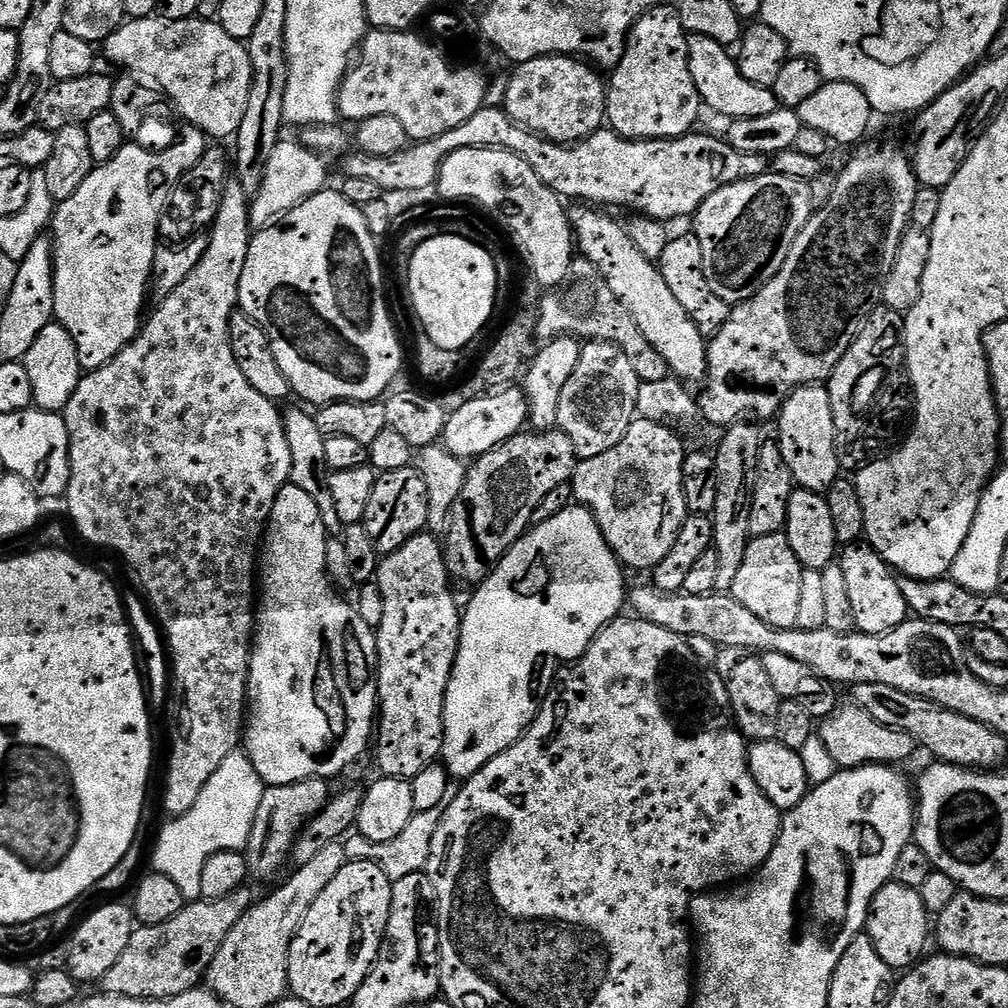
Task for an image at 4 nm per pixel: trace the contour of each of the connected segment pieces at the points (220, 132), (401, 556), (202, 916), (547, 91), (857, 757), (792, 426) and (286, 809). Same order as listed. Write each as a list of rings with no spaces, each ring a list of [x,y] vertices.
[[[153,14],[142,18],[141,20],[125,19],[120,27],[115,28],[105,40],[102,41],[102,56],[109,60],[112,64],[117,64],[120,70],[127,70],[129,73],[135,74],[141,81],[147,82],[160,89],[169,100],[172,101],[173,109],[187,122],[191,127],[199,128],[205,136],[216,142],[224,142],[227,138],[235,137],[238,126],[242,126],[242,117],[246,115],[246,102],[250,102],[250,86],[252,85],[252,67],[250,66],[250,54],[247,47],[243,43],[239,44],[236,36],[226,34],[226,30],[216,20],[201,20],[193,18],[191,20],[168,20],[165,16]]]
[[[421,534],[410,538],[410,542],[406,542],[402,546],[398,546],[396,552],[391,552],[390,555],[383,557],[380,561],[380,569],[376,572],[375,583],[382,590],[382,603],[383,603],[383,613],[382,613],[382,622],[380,623],[379,628],[375,629],[376,633],[376,699],[378,701],[378,723],[374,728],[374,750],[376,746],[376,764],[380,767],[378,770],[380,776],[389,776],[390,778],[398,778],[399,780],[406,780],[411,782],[416,775],[421,774],[422,770],[426,770],[431,764],[437,763],[441,759],[442,753],[444,751],[444,707],[446,706],[446,690],[448,689],[448,683],[452,677],[452,667],[456,665],[456,655],[460,649],[460,622],[462,619],[462,608],[461,605],[456,605],[456,596],[452,593],[453,585],[450,583],[450,577],[448,574],[448,567],[444,561],[444,549],[442,547],[441,541],[436,540],[429,534]]]
[[[245,886],[226,894],[221,900],[199,899],[185,903],[184,908],[170,922],[145,924],[133,931],[126,950],[122,950],[122,958],[114,962],[114,967],[103,978],[103,991],[122,994],[126,998],[174,998],[174,994],[182,994],[186,990],[197,987],[205,979],[210,962],[214,962],[214,954],[222,946],[226,934],[234,930],[236,923],[251,910],[254,903],[251,887]]]
[[[539,56],[525,64],[515,65],[511,70],[512,77],[504,88],[502,107],[515,124],[521,124],[555,144],[577,144],[605,127],[608,115],[606,80],[589,61],[575,56]]]
[[[845,704],[845,708],[844,705],[837,707],[829,716],[823,717],[818,728],[818,735],[826,742],[826,750],[830,750],[837,769],[860,768],[864,764],[900,766],[903,765],[903,760],[910,759],[918,752],[917,742],[910,738],[910,734],[882,726],[882,722],[870,718],[870,714],[866,714],[866,710],[862,710],[857,704]]]
[[[803,384],[795,388],[788,401],[780,407],[778,443],[786,466],[790,466],[792,483],[807,492],[827,493],[829,486],[841,475],[836,453],[834,410],[830,410],[830,394],[824,384]]]
[[[321,778],[265,787],[260,811],[264,814],[272,812],[272,817],[268,820],[268,833],[264,836],[264,845],[261,846],[256,860],[254,856],[255,875],[257,872],[260,876],[276,876],[283,870],[284,864],[286,868],[292,854],[292,847],[296,842],[296,837],[300,835],[300,831],[313,816],[319,814],[328,805],[330,799],[328,784],[327,779]]]

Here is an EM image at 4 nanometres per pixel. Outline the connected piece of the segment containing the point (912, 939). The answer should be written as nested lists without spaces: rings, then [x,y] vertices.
[[[889,882],[878,890],[868,911],[866,934],[874,942],[874,950],[882,962],[894,970],[907,970],[920,963],[924,947],[930,944],[930,914],[922,902],[919,891],[910,886]]]

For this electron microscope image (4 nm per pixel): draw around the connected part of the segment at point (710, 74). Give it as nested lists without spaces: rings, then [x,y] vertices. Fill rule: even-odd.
[[[689,33],[687,38],[687,57],[690,58],[691,77],[698,88],[703,105],[726,117],[726,120],[760,118],[772,114],[779,108],[776,95],[771,88],[755,86],[742,77],[735,57],[728,54],[729,49],[712,38],[702,34]]]

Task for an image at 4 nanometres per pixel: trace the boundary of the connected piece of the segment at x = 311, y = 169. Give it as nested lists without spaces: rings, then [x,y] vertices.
[[[281,139],[280,143],[274,146],[274,154],[270,154],[262,186],[250,200],[253,229],[269,228],[280,223],[299,204],[306,202],[306,198],[325,191],[324,179],[327,178],[328,172],[323,163],[325,161],[317,153],[302,147],[295,139]]]

